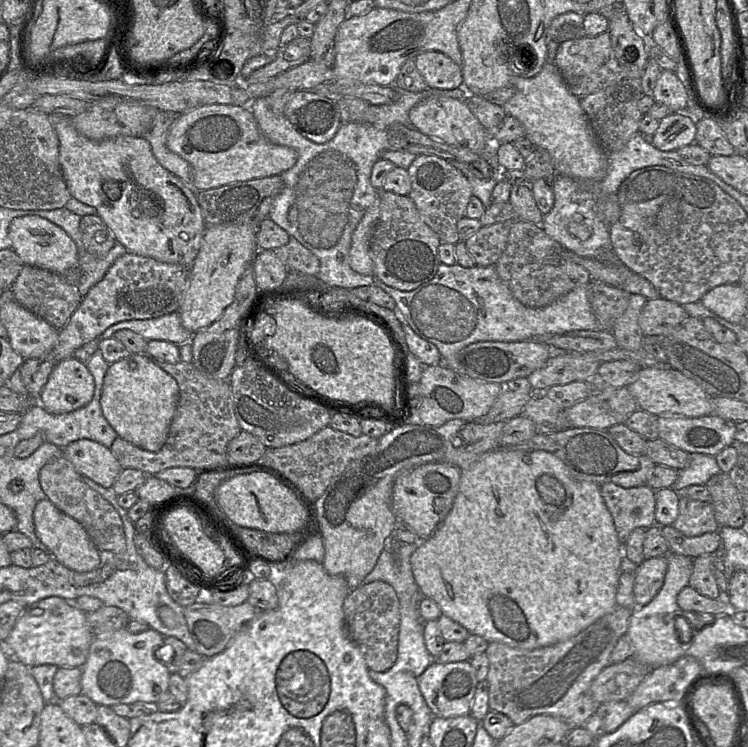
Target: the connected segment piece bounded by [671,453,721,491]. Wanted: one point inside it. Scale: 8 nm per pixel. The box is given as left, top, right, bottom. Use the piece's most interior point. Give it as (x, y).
(701, 467)

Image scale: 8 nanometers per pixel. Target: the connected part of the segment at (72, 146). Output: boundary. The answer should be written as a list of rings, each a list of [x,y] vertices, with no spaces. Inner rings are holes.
[[[50,117],[50,123],[59,140],[59,163],[63,178],[67,184],[71,197],[78,201],[94,207],[97,215],[112,231],[116,242],[121,243],[127,252],[150,257],[164,263],[179,264],[190,270],[202,244],[202,239],[206,230],[206,224],[202,215],[201,208],[196,200],[196,191],[191,186],[186,186],[178,177],[163,168],[154,157],[149,142],[142,137],[117,136],[114,138],[100,141],[90,140],[77,132],[71,122],[73,117]]]

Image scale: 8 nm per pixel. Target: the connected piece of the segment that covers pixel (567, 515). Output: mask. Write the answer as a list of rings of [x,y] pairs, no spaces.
[[[498,447],[481,455],[468,468],[461,469],[458,492],[450,511],[434,533],[428,539],[421,540],[410,557],[410,564],[422,595],[435,601],[442,614],[462,625],[470,634],[481,636],[489,643],[500,642],[513,648],[532,650],[574,637],[618,606],[616,594],[623,557],[624,544],[619,541],[613,518],[601,496],[598,484],[575,479],[568,467],[548,451],[522,451]]]

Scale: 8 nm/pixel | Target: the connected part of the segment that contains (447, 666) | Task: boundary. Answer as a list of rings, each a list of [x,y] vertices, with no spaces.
[[[433,661],[418,677],[419,690],[433,717],[451,718],[470,714],[478,681],[470,661],[438,663]]]

